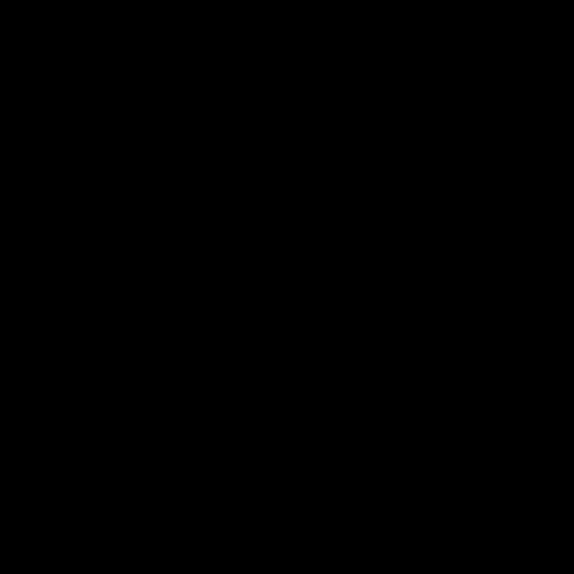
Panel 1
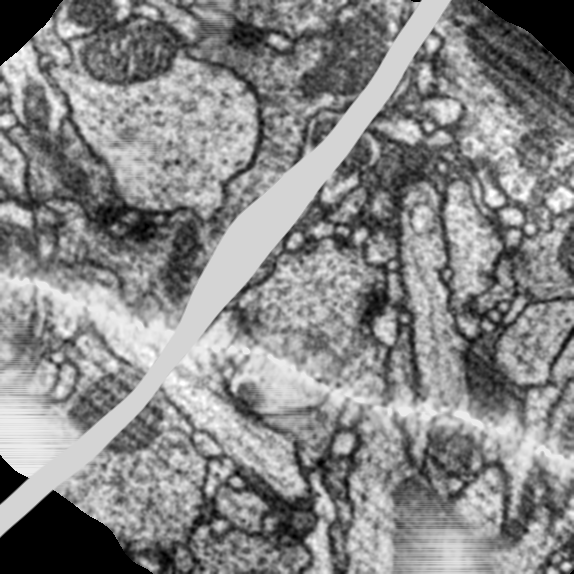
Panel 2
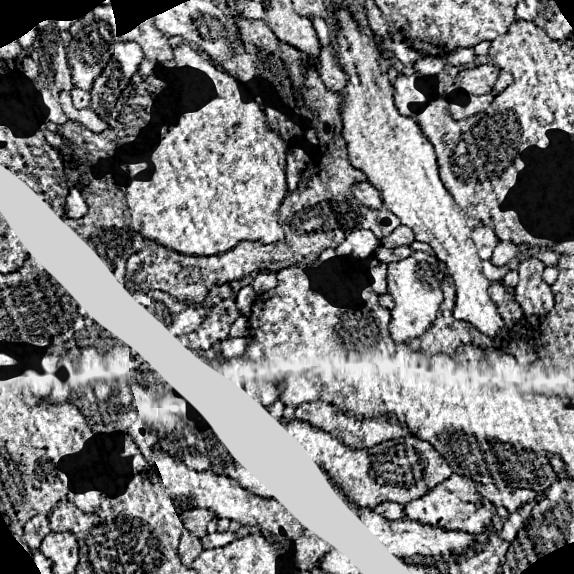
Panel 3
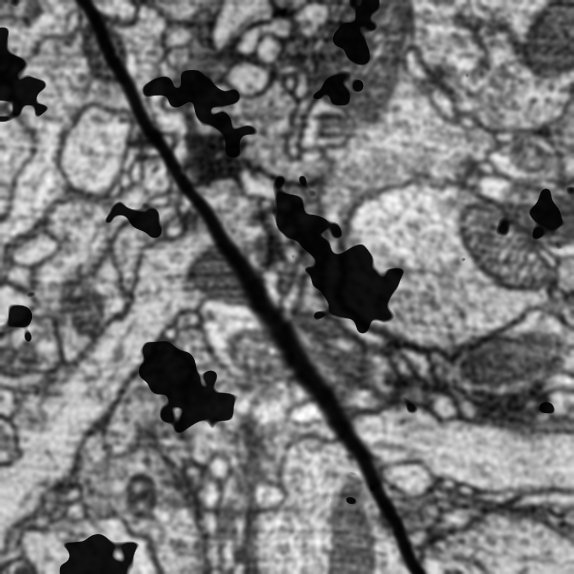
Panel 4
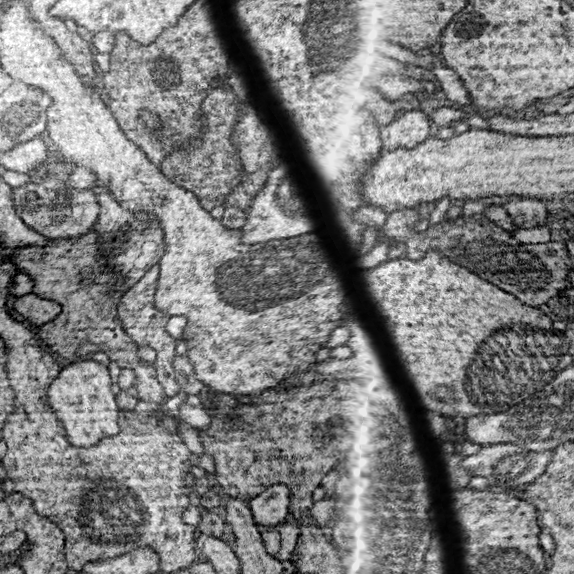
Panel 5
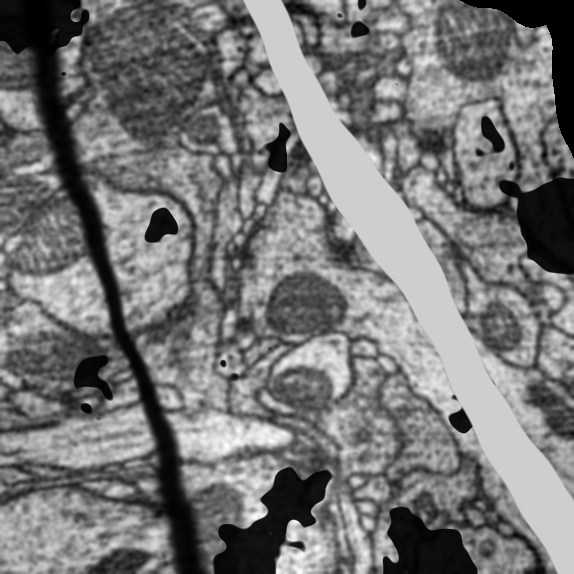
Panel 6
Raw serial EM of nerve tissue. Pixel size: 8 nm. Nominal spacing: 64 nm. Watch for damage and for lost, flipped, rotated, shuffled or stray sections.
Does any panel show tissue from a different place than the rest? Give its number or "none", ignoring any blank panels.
none

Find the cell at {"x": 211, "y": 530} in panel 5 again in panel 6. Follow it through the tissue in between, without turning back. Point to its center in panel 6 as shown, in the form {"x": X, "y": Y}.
{"x": 389, "y": 42}

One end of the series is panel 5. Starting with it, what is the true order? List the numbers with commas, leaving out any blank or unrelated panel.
5, 4, 6, 3, 2

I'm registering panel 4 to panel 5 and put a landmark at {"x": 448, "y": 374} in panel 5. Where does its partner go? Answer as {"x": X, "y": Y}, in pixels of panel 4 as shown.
{"x": 443, "y": 225}

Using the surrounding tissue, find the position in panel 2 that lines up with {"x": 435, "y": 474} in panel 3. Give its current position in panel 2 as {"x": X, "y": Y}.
{"x": 449, "y": 490}

